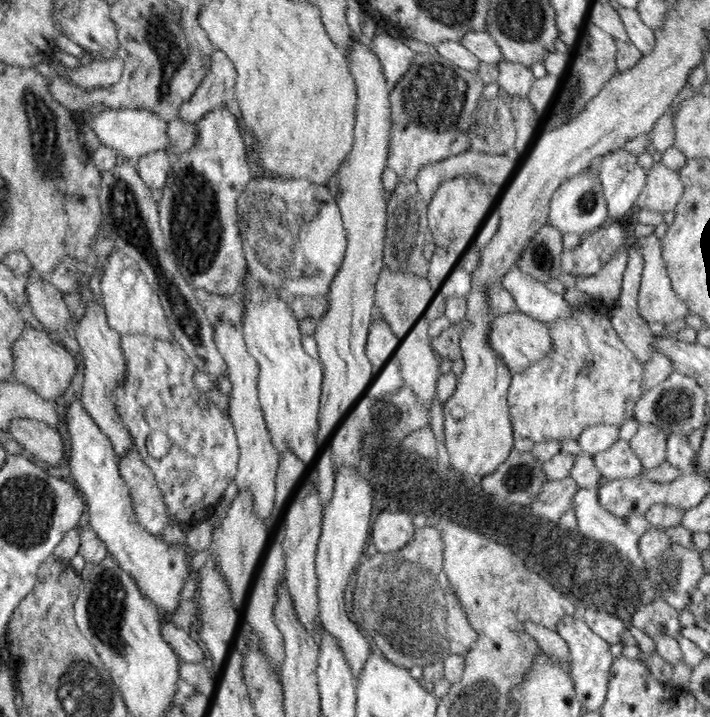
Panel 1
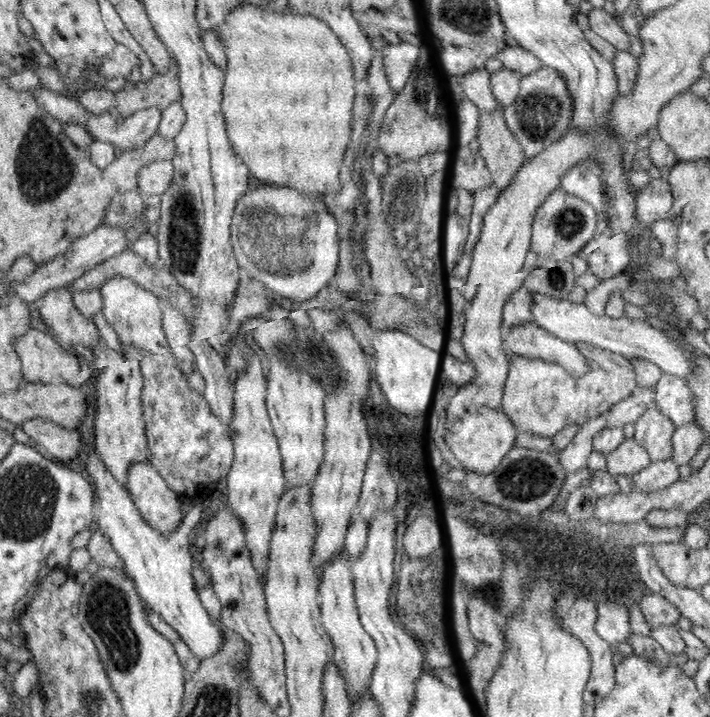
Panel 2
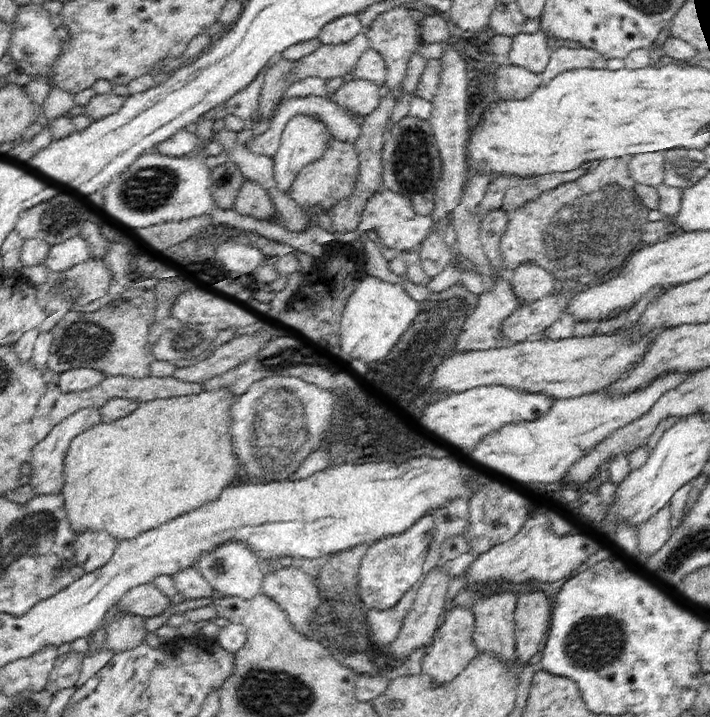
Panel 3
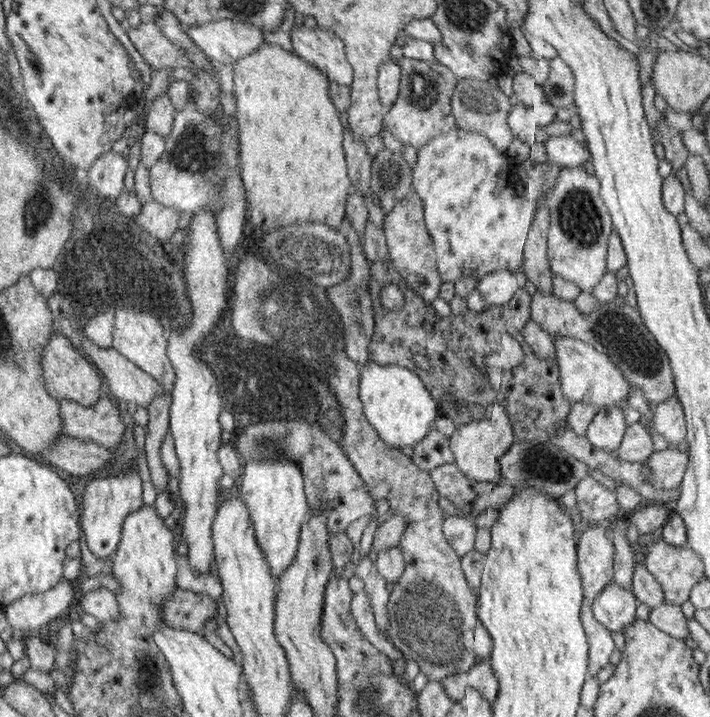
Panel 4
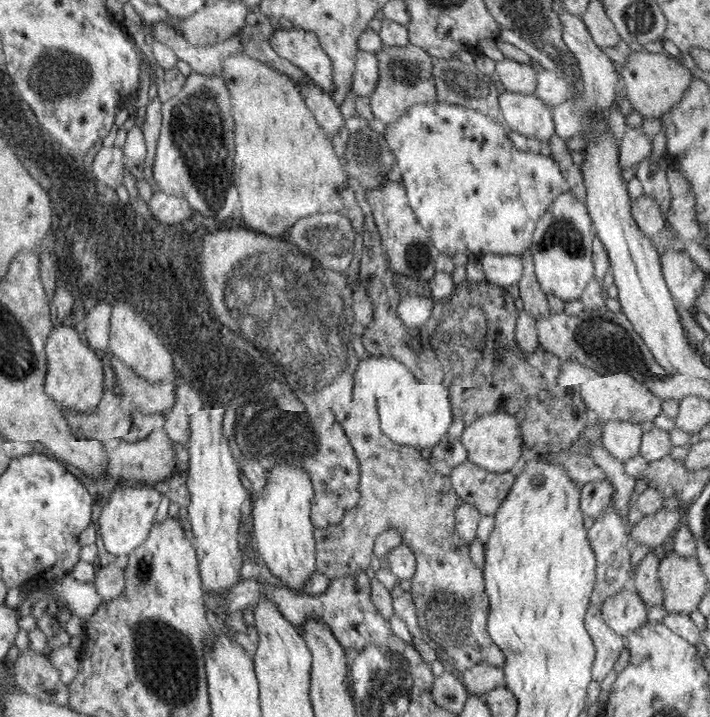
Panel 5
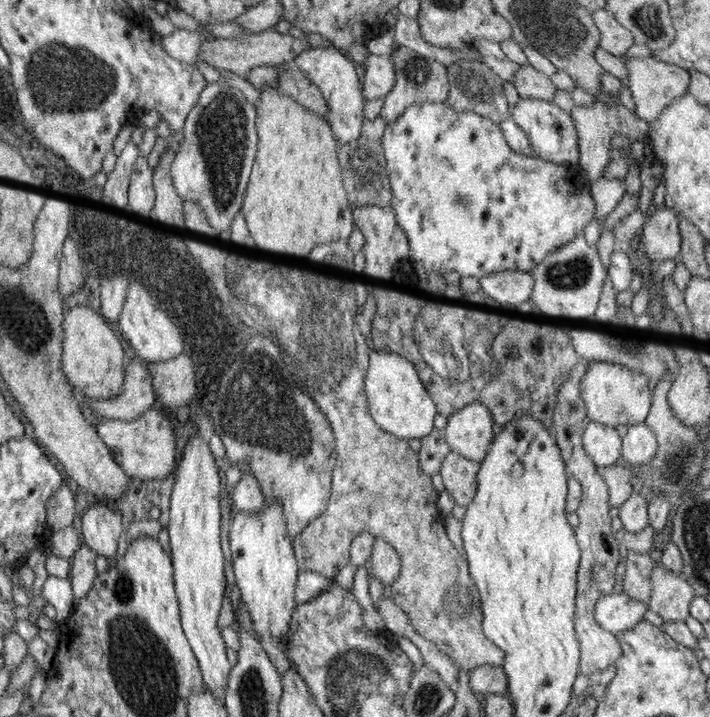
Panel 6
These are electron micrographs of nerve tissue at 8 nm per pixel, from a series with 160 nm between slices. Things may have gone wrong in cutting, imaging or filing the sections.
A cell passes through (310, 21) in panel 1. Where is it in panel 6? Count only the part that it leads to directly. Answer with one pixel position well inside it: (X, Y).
(293, 200)

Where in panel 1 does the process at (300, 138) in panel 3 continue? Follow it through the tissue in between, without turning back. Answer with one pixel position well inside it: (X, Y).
(520, 341)

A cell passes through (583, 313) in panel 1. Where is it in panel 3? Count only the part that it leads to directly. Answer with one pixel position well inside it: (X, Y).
(327, 180)

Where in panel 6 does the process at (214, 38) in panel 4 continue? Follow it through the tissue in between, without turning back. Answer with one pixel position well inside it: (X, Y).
(267, 13)

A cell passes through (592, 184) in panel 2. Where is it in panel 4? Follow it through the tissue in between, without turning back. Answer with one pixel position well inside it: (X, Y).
(566, 153)

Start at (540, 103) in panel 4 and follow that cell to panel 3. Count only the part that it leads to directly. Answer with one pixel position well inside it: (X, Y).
(63, 256)

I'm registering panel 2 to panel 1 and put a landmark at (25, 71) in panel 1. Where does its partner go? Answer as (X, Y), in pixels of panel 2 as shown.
(17, 70)

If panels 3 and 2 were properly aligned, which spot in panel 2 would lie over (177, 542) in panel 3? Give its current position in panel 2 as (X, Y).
(208, 123)

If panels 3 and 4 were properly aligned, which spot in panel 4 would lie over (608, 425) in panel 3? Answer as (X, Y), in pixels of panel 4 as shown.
(240, 599)

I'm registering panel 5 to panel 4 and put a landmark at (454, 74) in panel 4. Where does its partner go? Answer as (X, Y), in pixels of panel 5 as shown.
(436, 60)

